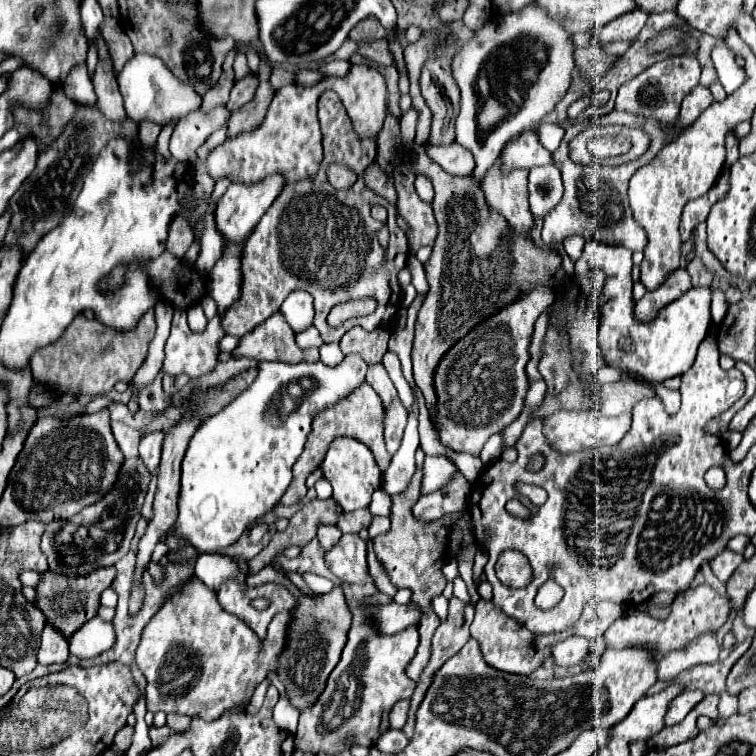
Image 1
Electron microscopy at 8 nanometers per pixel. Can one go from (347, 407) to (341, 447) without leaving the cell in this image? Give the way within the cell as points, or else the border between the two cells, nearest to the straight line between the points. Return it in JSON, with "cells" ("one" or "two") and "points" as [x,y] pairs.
{"cells":"two","points":[[320,468],[330,444],[336,438],[348,437],[351,439],[355,438],[370,448],[370,452],[374,455],[375,461],[383,473]]}

